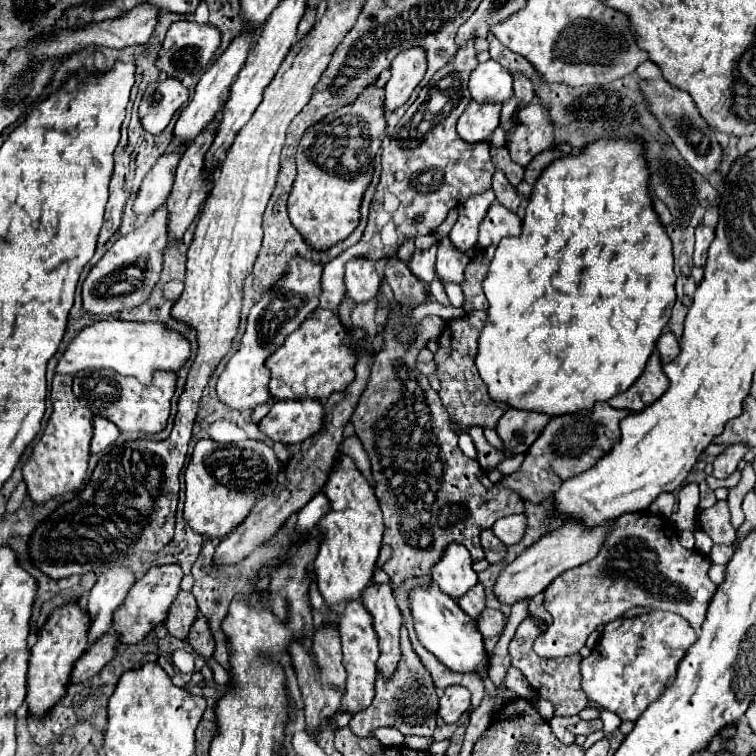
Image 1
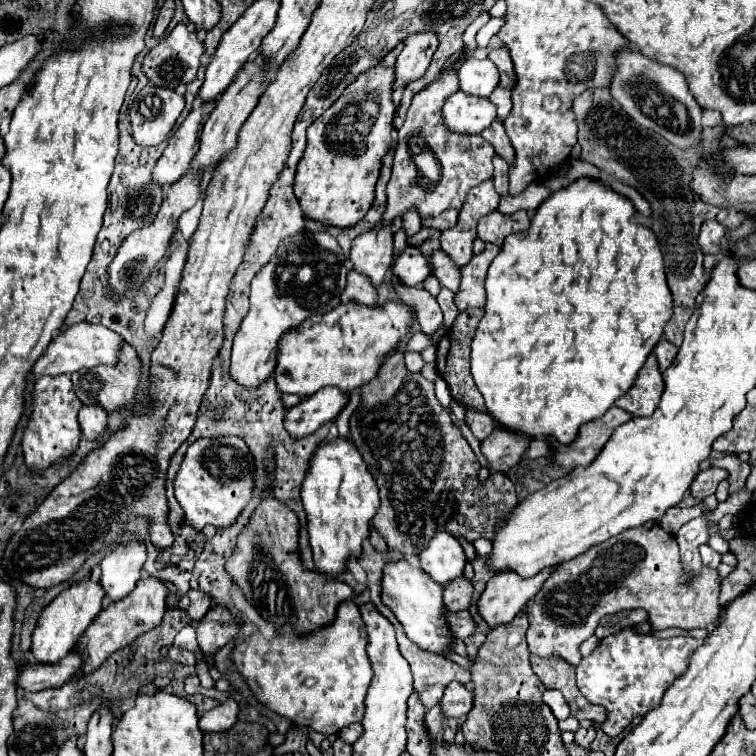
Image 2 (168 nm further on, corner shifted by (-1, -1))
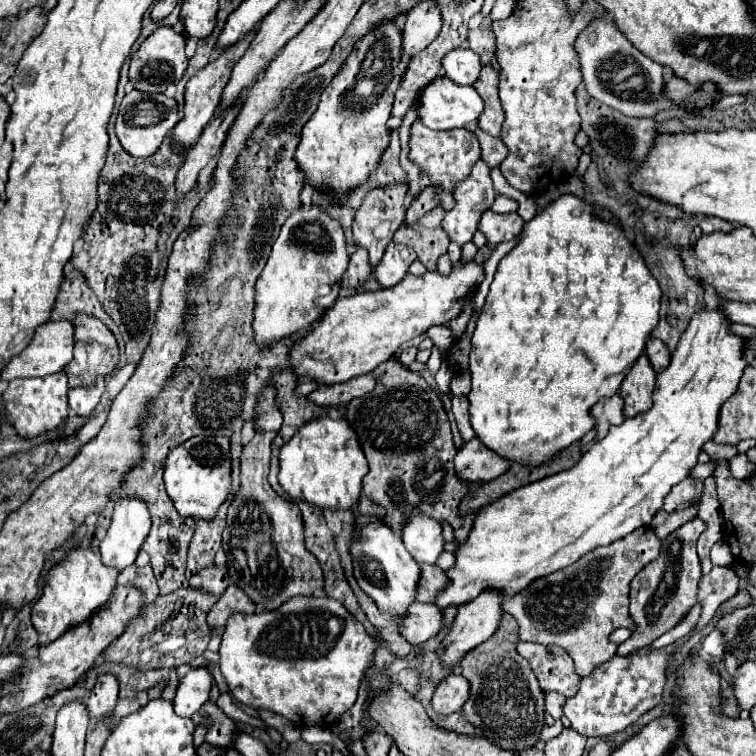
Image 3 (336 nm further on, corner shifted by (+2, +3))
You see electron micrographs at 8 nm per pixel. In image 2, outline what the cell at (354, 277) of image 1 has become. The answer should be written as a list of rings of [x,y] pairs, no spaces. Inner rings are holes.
[[[378,227],[356,237],[350,259],[354,269],[366,275],[374,287],[382,285],[392,265],[392,229]]]

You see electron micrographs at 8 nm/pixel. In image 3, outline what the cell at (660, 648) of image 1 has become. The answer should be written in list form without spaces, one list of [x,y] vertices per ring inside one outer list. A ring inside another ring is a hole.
[[[647,647],[629,657],[613,657],[593,671],[593,675],[581,679],[581,689],[575,697],[565,701],[563,715],[571,721],[571,729],[585,737],[609,737],[631,723],[635,723],[643,713],[653,709],[663,695],[665,669],[669,663],[673,647],[663,647],[659,651],[649,651]]]

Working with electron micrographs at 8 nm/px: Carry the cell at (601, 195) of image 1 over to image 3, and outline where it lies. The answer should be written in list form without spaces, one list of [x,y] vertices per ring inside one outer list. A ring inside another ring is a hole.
[[[563,195],[557,201],[553,201],[547,209],[543,209],[539,215],[535,215],[529,223],[525,223],[523,233],[519,235],[519,243],[513,247],[511,253],[507,253],[495,273],[495,279],[491,283],[485,307],[477,319],[475,333],[471,337],[471,355],[469,355],[469,369],[471,369],[471,391],[467,395],[469,399],[469,421],[475,431],[475,437],[491,451],[501,455],[507,461],[515,461],[529,467],[539,467],[543,463],[549,463],[571,443],[579,441],[583,435],[587,435],[595,427],[595,419],[591,417],[591,407],[601,397],[611,397],[619,391],[621,381],[625,379],[627,371],[633,367],[637,357],[643,353],[647,339],[651,337],[653,327],[659,321],[659,299],[661,289],[649,269],[645,267],[643,257],[639,251],[629,243],[629,239],[623,235],[623,231],[609,223],[599,221],[593,217],[593,207],[585,203],[583,199],[577,199],[575,195]]]

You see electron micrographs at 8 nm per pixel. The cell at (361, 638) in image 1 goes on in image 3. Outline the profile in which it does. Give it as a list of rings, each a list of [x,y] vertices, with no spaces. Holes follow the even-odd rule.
[[[297,595],[283,603],[277,611],[231,615],[219,649],[219,669],[237,701],[253,709],[269,709],[279,713],[299,727],[329,727],[333,725],[333,719],[353,707],[361,677],[365,675],[369,663],[373,663],[373,651],[377,651],[377,643],[339,601]]]

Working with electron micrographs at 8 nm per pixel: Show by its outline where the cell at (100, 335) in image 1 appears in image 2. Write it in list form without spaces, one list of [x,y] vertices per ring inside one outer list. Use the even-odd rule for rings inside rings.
[[[78,323],[66,329],[66,333],[60,333],[52,339],[48,351],[36,361],[32,371],[36,375],[62,375],[62,373],[74,373],[80,367],[96,367],[96,365],[114,365],[120,355],[120,347],[126,341],[116,335],[116,331],[108,331],[104,325],[92,325],[92,323]]]

